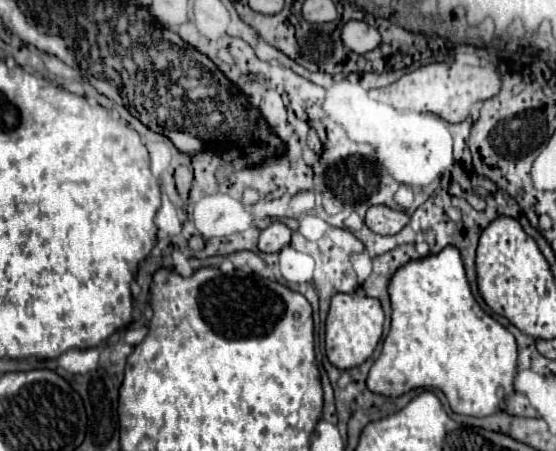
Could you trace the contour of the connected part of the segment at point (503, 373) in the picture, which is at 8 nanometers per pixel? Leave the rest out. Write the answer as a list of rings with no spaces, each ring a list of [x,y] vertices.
[[[445,247],[435,255],[427,255],[423,259],[415,259],[415,263],[407,263],[407,267],[399,267],[399,271],[395,271],[391,277],[389,295],[391,331],[383,341],[379,357],[369,369],[369,391],[385,397],[399,397],[409,389],[429,387],[441,389],[451,409],[459,415],[487,417],[499,411],[497,389],[503,387],[505,395],[513,393],[513,379],[517,373],[517,343],[515,337],[491,315],[487,315],[475,301],[459,251],[455,247]]]

